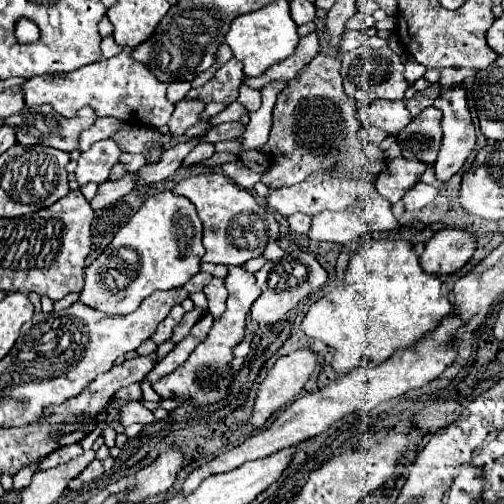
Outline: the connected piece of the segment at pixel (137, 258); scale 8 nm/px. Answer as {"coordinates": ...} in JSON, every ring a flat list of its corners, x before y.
{"coordinates":[[170,191,156,193,130,217,130,221,116,233,110,245,84,269,86,283,80,293,80,301,106,315,128,315,136,311,140,303,154,291,166,291,186,285,188,279,200,271,202,255,202,223,196,217,194,205,188,199]]}

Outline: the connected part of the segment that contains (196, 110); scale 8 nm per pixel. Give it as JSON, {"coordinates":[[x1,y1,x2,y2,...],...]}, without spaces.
{"coordinates":[[182,99,176,103,176,109,172,113,172,119,168,121,170,133,184,135,184,131,198,123,200,113,204,111,204,103,198,99]]}

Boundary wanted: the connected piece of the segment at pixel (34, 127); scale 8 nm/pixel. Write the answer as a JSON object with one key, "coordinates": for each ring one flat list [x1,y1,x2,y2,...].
{"coordinates":[[50,105,30,107,30,109,24,109,24,111,4,119,6,125,14,125,16,127,16,141,20,145,46,145,46,147,68,151,68,153,78,149,78,135,80,135,80,131,88,129,94,121,96,121,96,115,94,115,94,111,90,107,80,109,76,117,68,119,68,117,58,115]]}

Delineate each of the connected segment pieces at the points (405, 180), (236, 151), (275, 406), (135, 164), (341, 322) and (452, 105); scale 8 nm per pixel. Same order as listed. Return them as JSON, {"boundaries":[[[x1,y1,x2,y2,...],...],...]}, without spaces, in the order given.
{"boundaries":[[[402,155,386,157,386,163,388,167,378,175,376,191,390,203,396,203,408,189,412,189,412,185,418,183,420,175,426,171,426,165,414,157,406,159]],[[282,81,276,83,268,83,262,89,262,107,250,115,250,123,246,127,246,131,238,137,238,139,230,139,230,141,222,141,216,143,216,151,218,153,232,153,236,157,240,157,244,151,256,151,260,149,266,141,268,141,268,133,270,133,270,123,272,123,272,109,274,109,274,101,278,91,284,89]],[[298,349,286,357,280,357,274,367,268,371,266,379,260,383,260,389,258,389,258,395,256,395,256,403,254,403,254,413,252,413,252,419,250,423,254,423,254,427,258,425,266,425,272,415,280,409,284,409,294,397,300,395,300,391,304,389,306,381,310,379,314,367,316,367,316,353,312,349]],[[122,153,119,162,124,165,128,173,133,173,146,164,146,159,142,154]],[[372,239,356,251,350,259,346,275,342,283,336,285,330,293,310,305,304,321,302,331,310,339,318,339,334,349,332,367,336,373,348,373,356,367,364,365,380,365,388,357,392,357,398,349,416,343,422,333,434,329,436,321,452,311,452,303,448,301,446,293,442,293,442,281,422,271,418,263,418,255,414,247,406,239]],[[442,87,442,95,434,101,434,107,438,107,444,113,444,117,442,117,444,137,442,137,442,149,434,163,434,173,436,173,438,181,448,181,452,175,456,175,464,167,466,159,470,157,470,153,476,145,476,131,474,131,474,123,472,123,470,111,468,111,464,87,452,87,452,89]]]}

